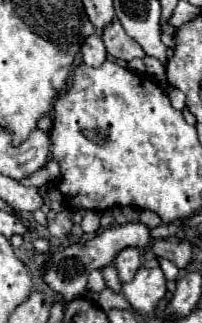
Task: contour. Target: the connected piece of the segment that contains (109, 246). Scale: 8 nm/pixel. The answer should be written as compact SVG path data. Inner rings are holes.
M128 222L128 224L122 224L122 226L110 226L106 228L104 232L100 232L94 240L88 240L86 244L74 244L74 246L68 246L66 250L58 250L52 254L52 260L46 268L46 274L44 274L44 280L46 284L56 290L62 298L66 298L68 302L74 300L74 298L80 298L86 290L86 278L92 270L96 268L104 268L108 266L116 254L124 248L130 248L130 246L136 246L136 248L146 248L150 244L150 228L142 222Z

